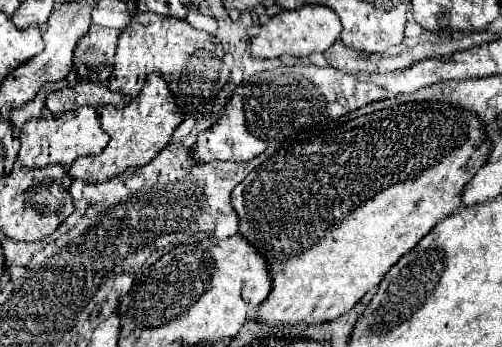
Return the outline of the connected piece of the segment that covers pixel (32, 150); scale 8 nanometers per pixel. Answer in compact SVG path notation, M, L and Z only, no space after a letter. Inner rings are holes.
M79 107L61 115L59 119L31 119L21 129L21 151L19 163L27 169L43 169L49 165L63 165L69 167L71 161L85 157L85 155L99 155L105 149L107 135L99 125L97 111L93 107Z

